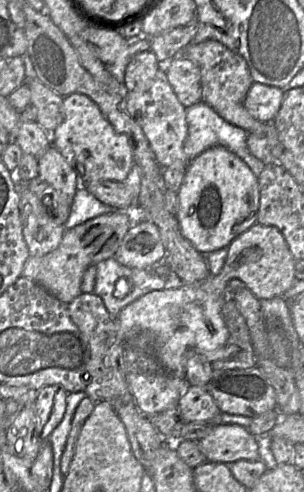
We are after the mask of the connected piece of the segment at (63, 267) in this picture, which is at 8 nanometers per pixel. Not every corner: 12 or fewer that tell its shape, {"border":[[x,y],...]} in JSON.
{"border":[[115,210],[65,230],[21,276],[69,304],[91,265],[114,257],[133,224]]}

